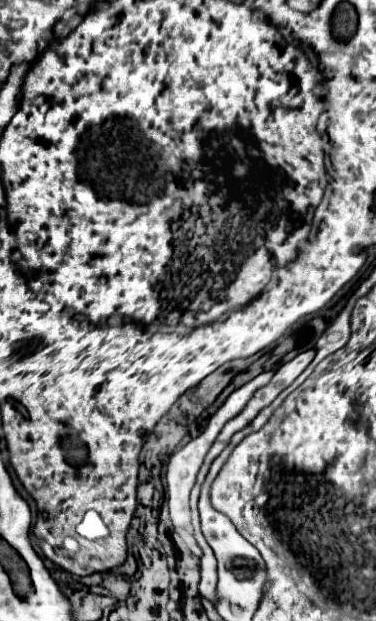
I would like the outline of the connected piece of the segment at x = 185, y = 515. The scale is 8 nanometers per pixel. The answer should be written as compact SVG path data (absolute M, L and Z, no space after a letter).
M265 371L265 373L257 375L255 379L251 379L249 383L245 383L243 387L239 387L237 391L233 391L233 393L227 397L227 401L217 409L217 413L209 419L209 423L207 423L207 427L201 431L201 435L195 437L195 439L191 439L187 445L183 445L177 453L171 455L171 459L169 459L169 463L167 463L165 479L167 479L167 495L169 495L169 513L171 513L171 521L173 521L175 527L183 527L183 529L187 529L187 531L193 531L193 529L191 529L191 511L189 511L189 493L191 493L191 487L195 485L197 471L201 469L207 451L211 449L213 441L215 441L217 435L221 433L223 425L225 425L229 419L233 419L233 417L247 405L247 401L253 397L253 393L255 393L257 389L261 389L263 385L267 385L267 383L273 379L273 375L275 375L275 371Z

